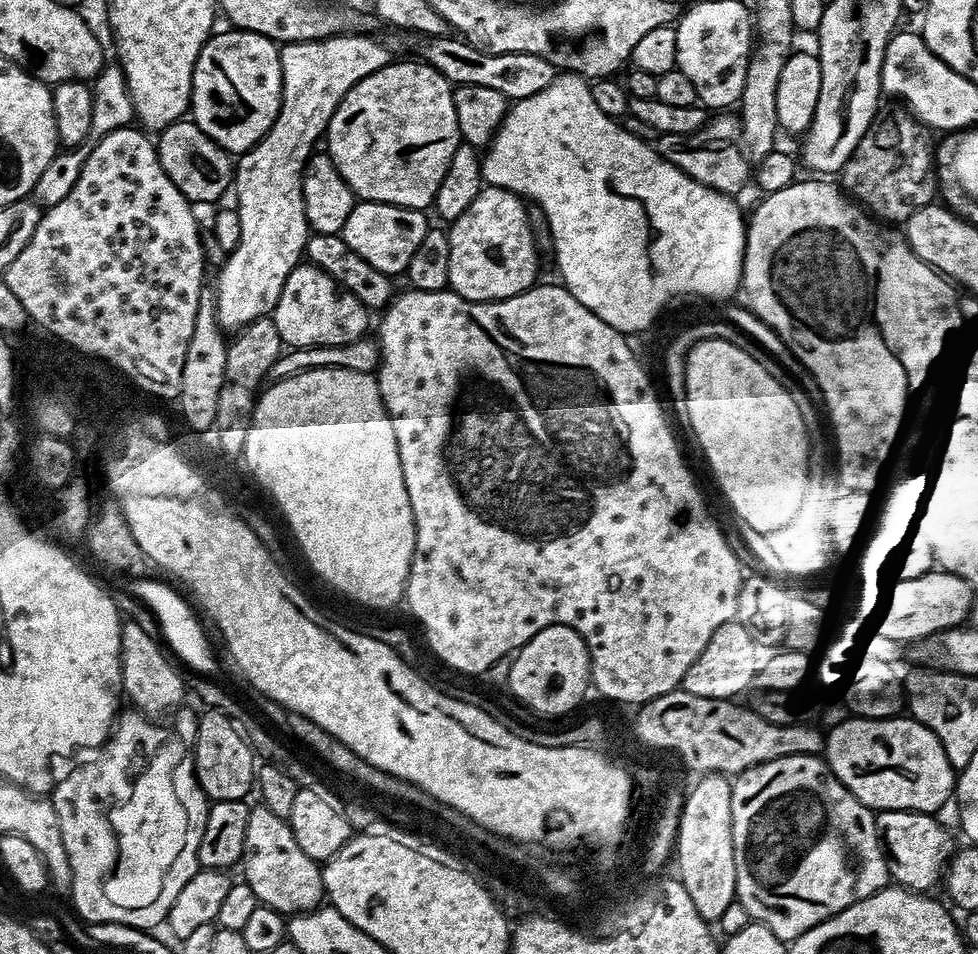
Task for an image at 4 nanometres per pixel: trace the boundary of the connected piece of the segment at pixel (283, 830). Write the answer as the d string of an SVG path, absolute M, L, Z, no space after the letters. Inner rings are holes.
M262 806L253 807L248 813L243 868L243 883L248 884L257 901L268 908L285 914L299 914L321 907L325 899L321 865L302 854L287 820L278 818L278 814L270 814L270 810Z

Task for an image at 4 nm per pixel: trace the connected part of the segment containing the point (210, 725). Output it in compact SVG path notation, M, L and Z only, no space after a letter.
M210 708L201 713L200 720L198 716L194 724L196 740L194 736L192 744L196 780L209 801L245 799L249 795L247 792L253 791L258 771L258 760L252 745L233 720L219 712L217 708Z

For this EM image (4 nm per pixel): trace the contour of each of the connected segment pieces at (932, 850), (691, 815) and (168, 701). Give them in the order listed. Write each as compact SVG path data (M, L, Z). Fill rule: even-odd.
M906 810L877 811L876 833L880 839L880 849L888 862L888 875L899 887L912 892L931 893L935 884L941 883L946 865L953 855L952 836L936 821L935 815L927 812L907 812Z
M710 772L699 777L700 780L692 789L688 788L684 798L684 809L681 812L680 828L677 831L676 848L674 855L674 867L676 866L678 879L682 882L682 886L686 886L686 894L690 894L690 902L694 902L694 910L698 910L698 914L704 920L715 922L720 920L728 912L728 907L734 904L736 900L736 871L734 870L734 842L732 841L732 815L730 814L730 802L732 801L732 780L729 777L719 773Z
M132 620L120 625L120 682L125 697L132 699L131 707L149 718L156 718L163 708L172 708L186 696L183 675L164 657L165 649L149 638Z

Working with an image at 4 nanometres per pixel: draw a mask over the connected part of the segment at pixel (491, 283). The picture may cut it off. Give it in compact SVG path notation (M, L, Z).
M481 187L478 198L466 206L466 210L447 229L450 242L450 278L448 288L462 298L477 302L505 300L522 294L537 283L536 271L540 268L534 238L531 237L530 223L527 221L526 204L508 188Z

